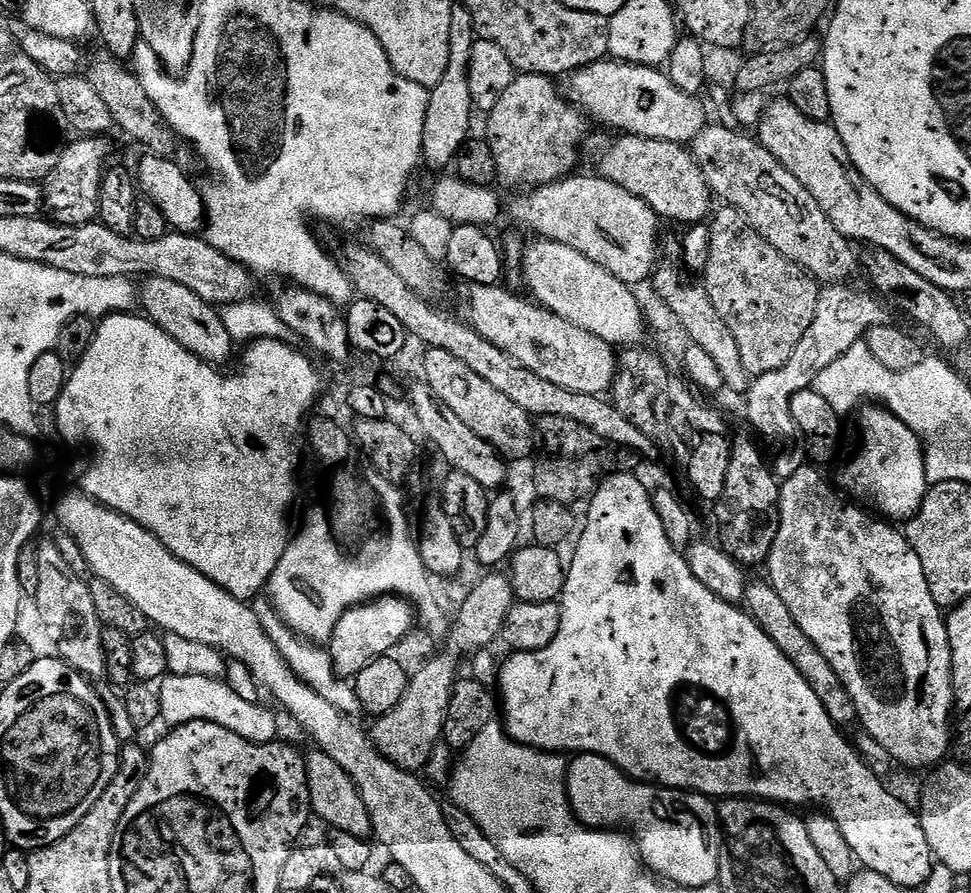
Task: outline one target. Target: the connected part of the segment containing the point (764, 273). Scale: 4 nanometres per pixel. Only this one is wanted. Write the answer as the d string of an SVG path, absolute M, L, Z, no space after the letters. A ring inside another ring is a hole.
M727 206L721 207L721 209L721 212L717 211L710 220L709 260L702 273L702 286L710 294L710 302L714 302L714 310L718 310L718 314L722 314L722 322L726 322L726 326L730 326L731 332L734 334L734 342L738 342L738 351L742 354L742 366L748 371L749 377L755 378L786 366L790 354L794 354L794 346L798 346L798 342L802 342L802 334L806 334L806 330L810 330L810 322L814 322L814 306L818 306L821 285L805 268L799 268L794 262L790 262L782 254L778 254L778 250L774 250L774 246L770 246L770 242L766 242L766 238L762 238L762 234L758 234L749 226L741 212Z

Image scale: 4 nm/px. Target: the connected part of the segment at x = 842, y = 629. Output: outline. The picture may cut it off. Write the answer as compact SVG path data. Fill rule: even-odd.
M805 466L798 470L798 474L794 474L780 484L780 525L778 534L772 543L772 549L768 552L766 579L774 590L778 590L778 598L782 598L782 602L786 602L790 614L794 614L794 622L798 622L798 626L802 626L806 638L810 638L810 642L814 642L814 646L818 646L818 650L822 650L822 654L826 654L826 662L830 662L830 666L834 666L838 678L842 678L856 707L859 727L870 733L878 742L878 746L886 746L886 750L892 755L893 761L897 765L905 764L908 768L929 767L928 769L931 769L947 757L944 755L949 755L950 721L953 719L952 712L954 713L952 651L950 650L945 613L934 602L934 598L930 594L930 586L926 582L926 574L922 570L922 561L918 559L918 554L914 554L903 531L891 523L869 514L863 507L849 502L835 487L832 489L824 481L824 476L819 471L823 472L819 467Z

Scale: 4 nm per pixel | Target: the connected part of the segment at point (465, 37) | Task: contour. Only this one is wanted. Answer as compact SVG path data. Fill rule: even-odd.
M459 2L453 3L450 16L450 63L442 80L429 91L426 121L423 127L421 155L425 165L432 168L448 167L455 161L460 147L468 137L470 114L469 64L473 42L477 40L470 12Z

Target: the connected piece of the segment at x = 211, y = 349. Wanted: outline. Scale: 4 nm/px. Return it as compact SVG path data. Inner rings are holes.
M150 276L139 285L138 304L143 315L154 321L163 332L170 334L170 338L174 338L178 346L182 346L199 360L213 366L224 366L231 358L234 341L227 319L216 313L219 312L217 305L208 304L202 298L198 298L194 290L186 290L186 286L170 282L170 278Z

